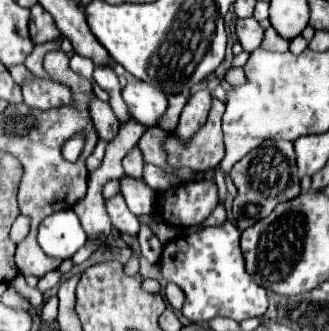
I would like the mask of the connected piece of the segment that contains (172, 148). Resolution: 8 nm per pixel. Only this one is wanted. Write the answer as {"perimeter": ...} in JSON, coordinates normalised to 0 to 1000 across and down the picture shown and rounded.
{"perimeter":[[[647,299],[629,372],[581,414],[544,420],[532,402],[514,402],[495,426],[508,462],[508,498],[520,511],[581,511],[623,517],[653,511],[684,474],[684,432],[672,396],[672,353],[684,341],[684,311]]]}

